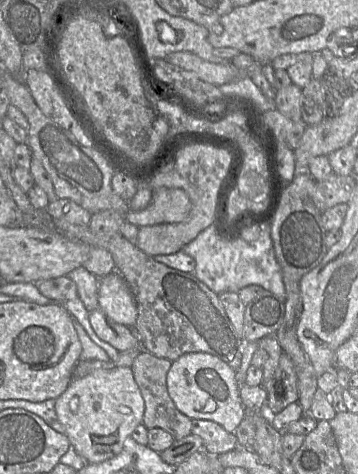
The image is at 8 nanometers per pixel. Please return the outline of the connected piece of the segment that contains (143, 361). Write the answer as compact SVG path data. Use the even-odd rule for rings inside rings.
M142 351L130 368L145 403L143 424L147 429L162 429L171 434L175 440L179 440L192 433L192 419L177 409L168 394L166 378L172 362L165 358L158 358L147 351Z

